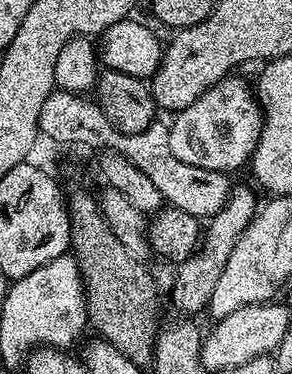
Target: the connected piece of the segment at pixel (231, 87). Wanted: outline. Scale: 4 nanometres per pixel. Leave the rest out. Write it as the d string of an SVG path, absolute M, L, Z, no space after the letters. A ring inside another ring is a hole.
M230 76L219 80L195 104L180 111L169 126L170 146L175 158L196 168L230 172L246 165L259 133L259 107L255 90L241 78Z

